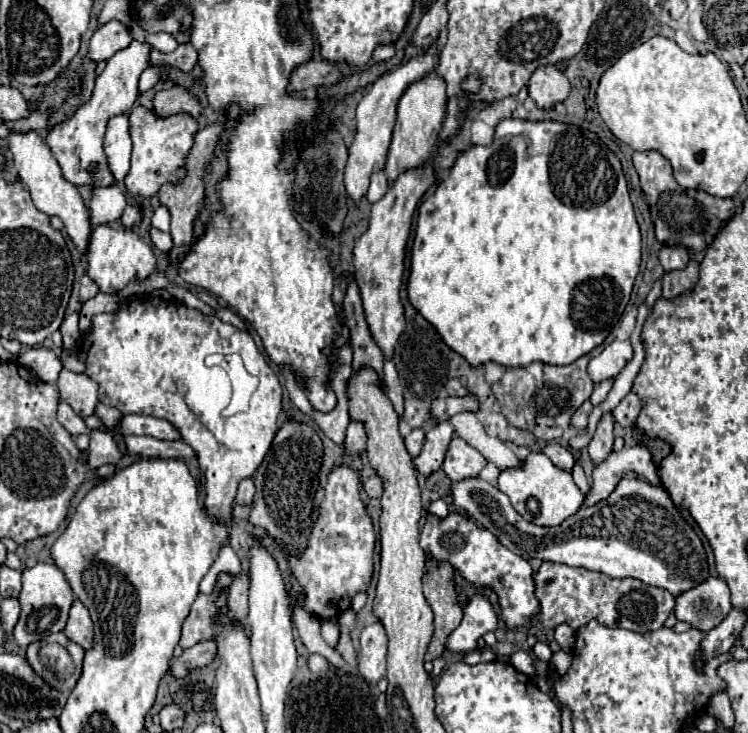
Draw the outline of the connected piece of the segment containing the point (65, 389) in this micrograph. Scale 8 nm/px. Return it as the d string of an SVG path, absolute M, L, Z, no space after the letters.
M62 368L56 386L62 394L62 400L70 404L78 416L88 418L94 414L94 408L98 404L98 384L86 374L74 374Z

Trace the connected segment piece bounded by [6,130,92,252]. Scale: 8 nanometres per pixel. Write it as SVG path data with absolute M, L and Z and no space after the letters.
M34 130L10 132L6 138L6 146L12 154L12 168L18 174L18 178L28 186L34 206L48 216L58 216L64 222L64 228L66 228L68 236L74 240L74 244L78 246L78 250L84 252L88 246L88 234L92 230L92 226L88 222L88 208L82 202L76 186L70 184L62 176L62 170L60 170L58 162L54 160L50 148L46 146L44 138Z

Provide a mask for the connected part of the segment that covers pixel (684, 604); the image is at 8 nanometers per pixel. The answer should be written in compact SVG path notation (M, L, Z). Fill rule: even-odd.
M708 578L700 586L676 598L674 614L678 620L690 622L698 630L710 630L732 610L730 590L722 578Z

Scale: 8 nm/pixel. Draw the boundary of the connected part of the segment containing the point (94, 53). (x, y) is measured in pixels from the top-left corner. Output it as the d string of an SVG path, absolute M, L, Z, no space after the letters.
M112 20L108 24L104 24L102 28L98 28L92 38L90 38L90 50L86 54L88 62L104 62L108 58L112 58L118 50L128 48L132 42L130 32L124 24Z

